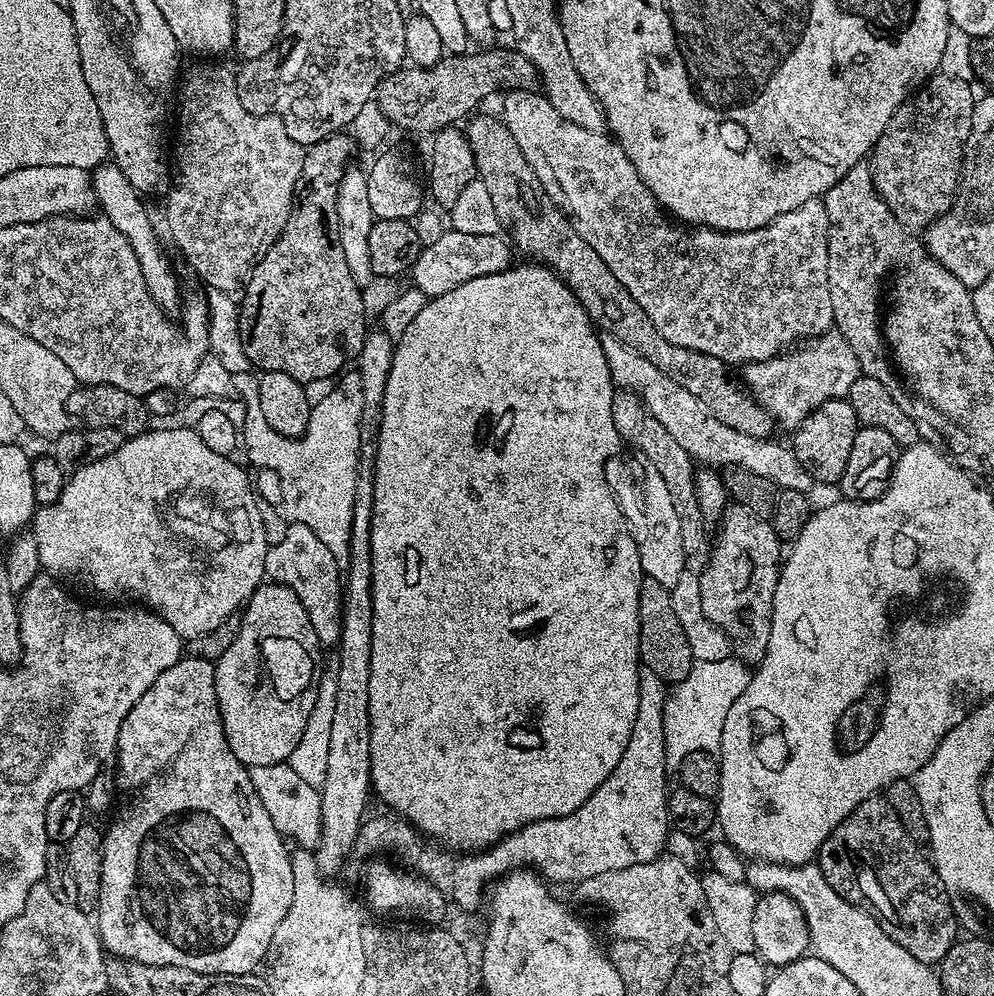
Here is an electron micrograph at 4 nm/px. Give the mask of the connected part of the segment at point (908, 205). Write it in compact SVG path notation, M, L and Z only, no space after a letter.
M939 73L918 88L894 112L889 125L870 153L872 182L882 202L903 228L923 230L952 209L956 189L960 187L960 169L964 167L964 142L969 138L976 97L972 84Z

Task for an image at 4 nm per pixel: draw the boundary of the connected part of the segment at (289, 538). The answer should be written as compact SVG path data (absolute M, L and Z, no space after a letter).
M289 523L280 541L269 543L266 554L265 577L273 584L284 584L294 594L314 626L314 634L321 646L335 645L340 639L340 609L342 607L342 570L334 562L334 554L326 550L325 544L310 526Z

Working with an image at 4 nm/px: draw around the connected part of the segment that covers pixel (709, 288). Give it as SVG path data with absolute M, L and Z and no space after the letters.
M512 90L503 100L502 119L506 130L514 134L514 142L518 142L526 162L530 162L530 170L538 174L544 193L560 205L574 230L594 246L598 258L602 258L602 262L610 266L610 274L626 286L630 298L646 310L646 318L654 322L654 330L658 330L666 342L710 354L729 366L743 366L769 360L797 342L821 336L833 327L826 278L828 219L823 199L806 202L766 226L745 232L688 227L669 219L611 135L574 126L574 122L562 118L562 114L550 106L547 96L539 91Z

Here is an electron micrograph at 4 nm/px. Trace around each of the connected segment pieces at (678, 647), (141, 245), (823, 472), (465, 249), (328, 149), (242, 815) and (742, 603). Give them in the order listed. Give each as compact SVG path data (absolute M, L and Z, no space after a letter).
M647 578L640 584L638 594L638 618L640 619L640 664L649 668L668 686L676 685L690 673L693 658L686 633L678 622L671 605L670 589Z
M105 162L91 171L92 189L94 190L97 207L104 218L111 222L119 233L130 242L135 257L138 258L139 270L142 274L147 292L161 311L171 312L180 304L178 298L178 282L168 266L168 260L160 250L154 228L148 218L148 212L142 201L141 195L126 180L122 170L113 162Z
M846 398L827 400L816 407L799 428L795 429L793 440L790 440L792 453L806 466L813 481L819 484L839 485L842 474L846 470L846 462L850 459L850 446L854 446L854 434L858 421L854 414L854 406Z
M444 230L436 242L421 247L420 256L410 269L411 283L427 298L441 296L454 290L454 286L462 286L462 282L470 282L470 278L498 274L509 267L513 263L511 251L513 249L503 235L462 234Z
M336 132L333 136L322 138L316 144L307 145L304 161L302 162L302 174L298 178L296 189L292 195L292 209L286 218L286 226L282 230L280 237L274 242L274 246L270 246L270 250L266 250L266 254L262 259L252 267L252 275L248 277L242 289L244 301L241 299L238 304L241 342L251 367L259 370L261 373L282 371L283 374L290 374L291 378L299 380L301 384L306 385L312 379L333 378L337 374L343 373L346 368L344 363L347 360L355 361L362 350L366 335L366 327L364 328L364 296L360 293L363 292L361 285L356 284L354 278L350 278L350 270L346 267L346 258L342 258L342 246L338 246L338 218L336 217L338 182L342 182L342 174L350 166L348 155L351 154L352 148L354 149L353 137L344 132Z
M185 655L170 670L162 670L154 678L154 686L134 702L130 714L118 730L118 742L114 753L114 775L119 795L124 795L120 804L120 817L104 832L104 857L102 858L102 882L100 902L94 923L100 933L100 942L109 957L142 962L146 966L182 966L182 970L194 970L211 976L246 976L257 971L265 963L270 938L278 930L290 902L294 898L294 874L290 848L280 831L270 822L266 806L262 806L258 794L254 794L254 782L250 782L248 768L230 750L226 742L222 714L216 693L216 665L213 661Z
M734 503L724 509L718 527L720 533L713 544L711 541L707 553L708 565L698 572L702 612L714 627L728 636L731 651L744 664L756 666L766 654L766 642L770 638L774 590L778 586L782 563L782 541L776 537L771 519L758 518L758 514L750 514L746 506Z

